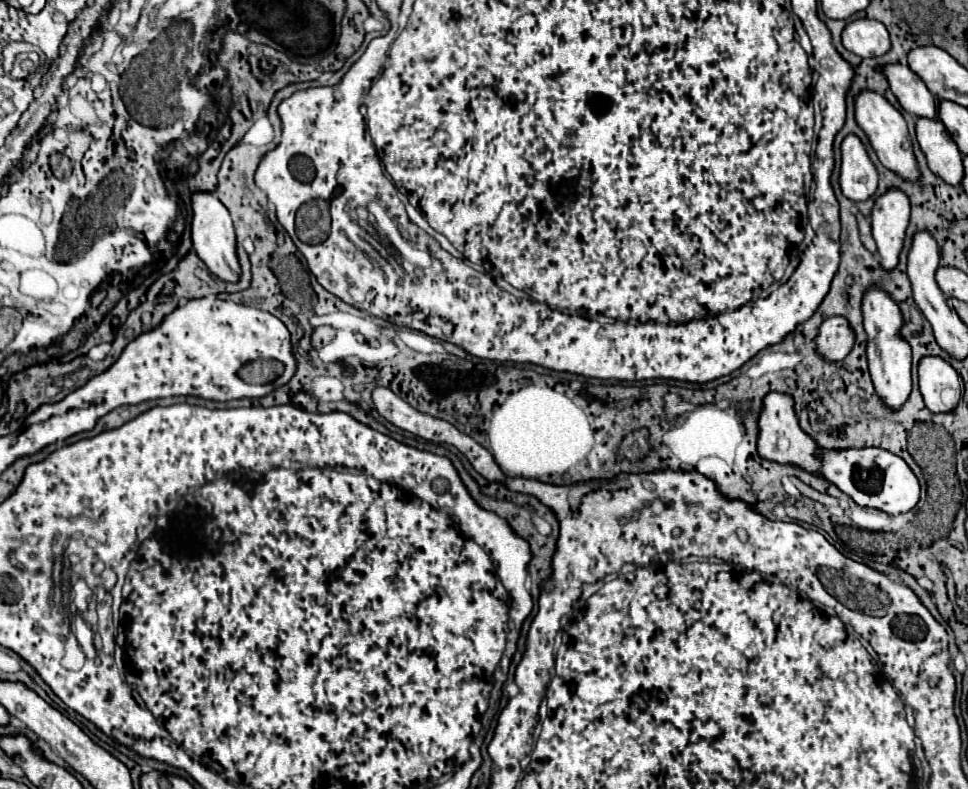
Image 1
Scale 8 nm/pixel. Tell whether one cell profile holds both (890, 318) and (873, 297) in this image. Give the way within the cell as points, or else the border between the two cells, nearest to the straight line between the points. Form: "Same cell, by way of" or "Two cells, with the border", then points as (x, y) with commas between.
Same cell, by way of (879, 310)

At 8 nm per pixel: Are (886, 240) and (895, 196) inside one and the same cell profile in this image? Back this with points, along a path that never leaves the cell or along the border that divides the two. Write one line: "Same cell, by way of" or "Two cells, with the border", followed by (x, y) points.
Same cell, by way of (893, 214)

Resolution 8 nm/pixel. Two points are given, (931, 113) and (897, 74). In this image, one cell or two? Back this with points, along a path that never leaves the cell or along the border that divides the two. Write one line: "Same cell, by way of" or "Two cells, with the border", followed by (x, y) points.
Same cell, by way of (919, 106)

